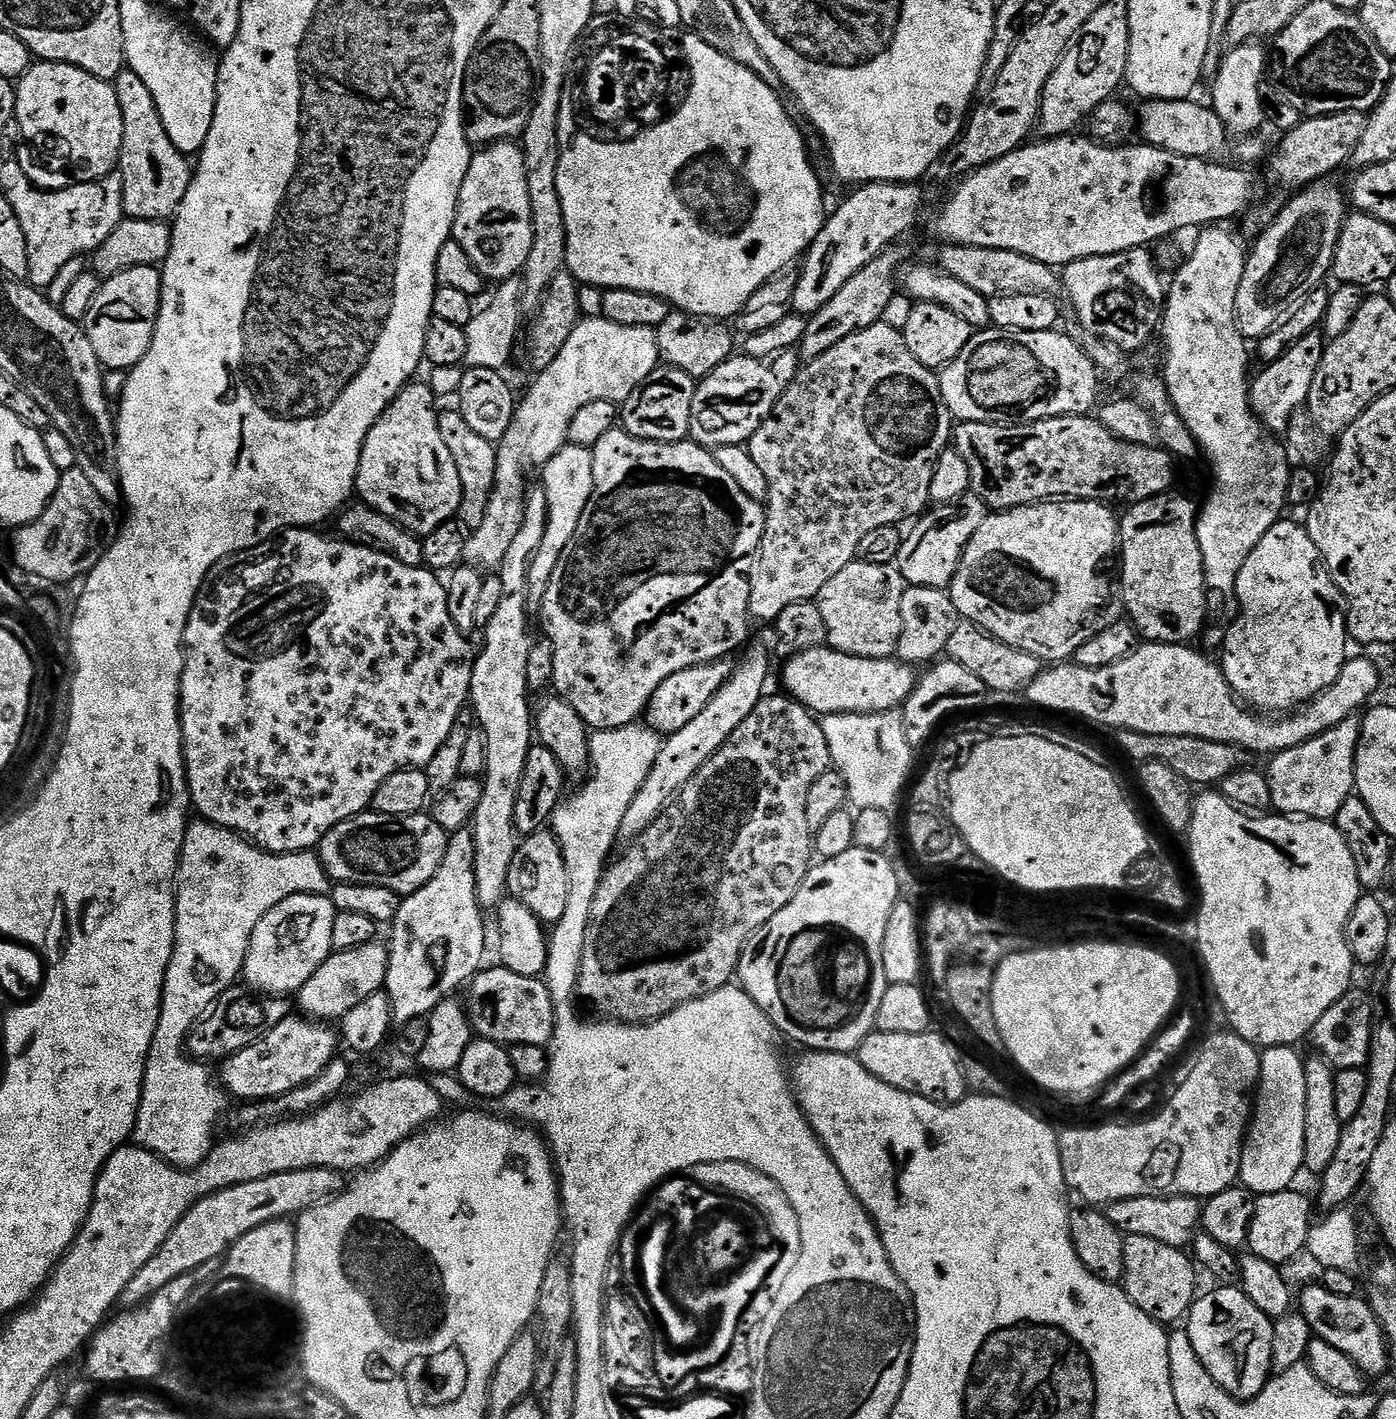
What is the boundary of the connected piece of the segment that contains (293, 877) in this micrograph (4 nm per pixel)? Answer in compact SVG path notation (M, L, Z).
M200 818L189 823L186 834L184 835L184 845L180 851L180 865L176 868L176 949L172 952L172 957L168 963L168 973L164 979L164 1001L160 1003L160 1024L154 1030L152 1035L152 1045L148 1051L148 1059L144 1061L144 1085L142 1086L142 1098L138 1106L138 1118L136 1125L131 1134L131 1139L135 1141L141 1148L145 1148L147 1152L152 1152L160 1159L165 1160L166 1163L171 1164L174 1168L196 1168L202 1163L208 1152L212 1149L214 1137L212 1135L216 1132L216 1123L224 1116L224 1111L228 1108L230 1097L223 1087L218 1083L217 1077L214 1075L207 1063L199 1060L193 1060L186 1051L188 1043L188 1034L205 1019L208 1007L211 1006L215 1000L219 1001L224 993L233 987L238 980L238 977L244 970L244 959L248 953L250 946L250 938L254 934L254 926L258 926L258 922L262 922L262 918L270 910L274 910L274 906L278 906L278 902L282 902L286 898L290 898L296 892L298 894L314 894L315 896L325 895L329 891L330 881L328 876L324 873L324 868L320 865L320 857L315 851L311 852L287 852L281 856L276 855L275 852L266 852L262 848L256 847L255 844L244 839L243 836L230 831L228 828L219 828L216 824L210 824L207 820Z

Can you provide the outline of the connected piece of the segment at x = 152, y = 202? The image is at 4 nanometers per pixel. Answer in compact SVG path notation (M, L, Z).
M130 70L117 74L114 87L118 106L122 106L122 150L118 171L122 178L124 214L129 220L171 221L194 175L193 165L188 165L189 157L176 149L162 126L158 106L154 106L154 94L146 87L146 82Z

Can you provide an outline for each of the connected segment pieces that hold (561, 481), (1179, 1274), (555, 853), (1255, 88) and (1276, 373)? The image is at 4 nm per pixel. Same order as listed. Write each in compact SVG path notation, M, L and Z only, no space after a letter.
M565 444L550 458L550 462L542 469L544 481L542 487L548 503L548 521L546 532L542 534L542 544L532 555L532 564L528 568L528 599L539 602L544 599L544 591L550 582L550 574L554 574L554 566L566 550L566 542L574 534L578 526L578 518L582 518L582 510L586 510L586 502L590 502L590 494L594 490L594 458L591 448Z
M1124 1236L1125 1270L1122 1279L1124 1293L1134 1302L1137 1312L1171 1326L1187 1317L1198 1299L1196 1292L1197 1265L1185 1249L1154 1242L1154 1238Z
M552 831L535 832L517 843L514 862L510 862L507 895L522 902L522 906L526 906L526 910L534 913L536 919L545 926L554 926L562 918L568 897L568 875L560 843Z
M1259 43L1235 45L1232 52L1223 53L1220 68L1216 71L1212 84L1212 100L1210 107L1218 114L1229 133L1237 132L1237 137L1244 138L1249 134L1256 134L1260 127L1265 127L1264 108L1260 89L1266 80L1266 69L1270 60Z
M1319 331L1311 332L1289 346L1282 358L1272 364L1264 364L1257 376L1255 373L1246 400L1252 405L1252 413L1269 432L1287 433L1288 423L1292 421L1294 413L1307 405L1310 385L1314 383L1314 374L1318 374L1318 366L1322 366L1325 347L1325 337Z

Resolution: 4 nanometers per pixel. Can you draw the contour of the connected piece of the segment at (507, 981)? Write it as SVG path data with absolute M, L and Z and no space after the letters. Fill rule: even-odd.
M503 966L495 967L485 967L477 972L467 989L472 999L470 1019L473 1033L479 1039L493 1040L505 1046L529 1044L544 1048L551 1044L556 1029L556 1003L547 983L534 976L514 974L514 970Z

